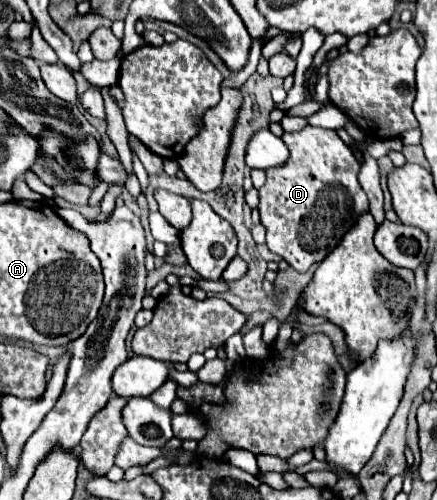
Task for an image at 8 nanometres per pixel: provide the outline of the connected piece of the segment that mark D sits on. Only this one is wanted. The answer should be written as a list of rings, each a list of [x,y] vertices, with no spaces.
[[[307,125],[281,139],[289,149],[289,159],[279,169],[267,171],[267,183],[259,189],[259,213],[267,229],[267,247],[303,273],[335,249],[369,203],[357,181],[361,165],[333,129]]]

